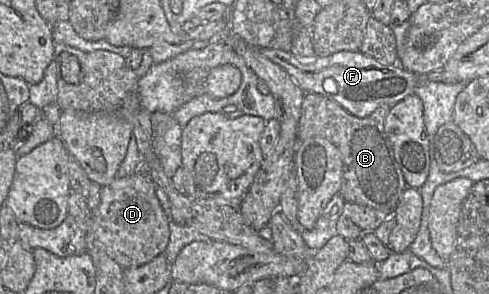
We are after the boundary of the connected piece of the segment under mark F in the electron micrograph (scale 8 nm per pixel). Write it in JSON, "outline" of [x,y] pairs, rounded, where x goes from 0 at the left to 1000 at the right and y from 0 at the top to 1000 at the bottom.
{"outline":[[[505,160],[575,224],[622,313],[665,323],[736,401],[759,391],[775,364],[808,357],[830,327],[847,320],[857,289],[875,276],[873,252],[836,245],[818,218],[781,218],[736,173],[695,173],[665,194],[605,194],[593,173]]]}

